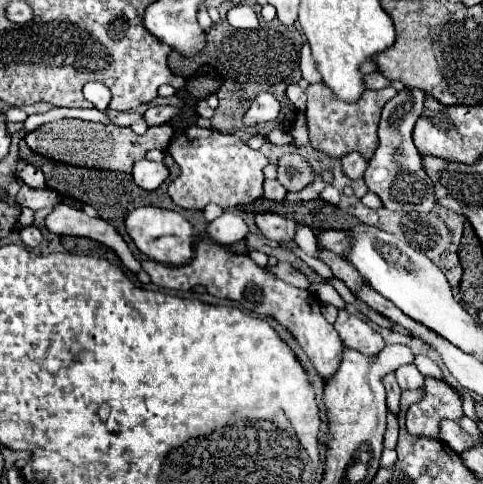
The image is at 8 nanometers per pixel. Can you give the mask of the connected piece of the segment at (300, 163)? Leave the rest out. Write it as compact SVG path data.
M286 152L278 158L278 182L288 190L288 192L300 192L302 188L310 186L314 178L318 176L312 164L302 158L300 154Z

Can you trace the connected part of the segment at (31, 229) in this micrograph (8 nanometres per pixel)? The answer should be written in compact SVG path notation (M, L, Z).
M28 226L28 228L22 228L20 230L20 238L26 246L30 248L36 248L40 242L42 242L42 232L36 228L36 226Z

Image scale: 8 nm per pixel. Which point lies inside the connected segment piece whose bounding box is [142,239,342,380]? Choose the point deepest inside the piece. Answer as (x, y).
(226, 275)

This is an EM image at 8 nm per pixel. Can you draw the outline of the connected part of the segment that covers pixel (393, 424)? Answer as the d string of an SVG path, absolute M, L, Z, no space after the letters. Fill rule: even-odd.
M388 414L388 428L384 434L384 446L396 448L396 442L398 442L398 420L394 418L394 414Z

